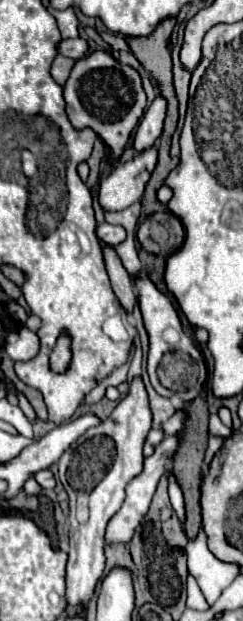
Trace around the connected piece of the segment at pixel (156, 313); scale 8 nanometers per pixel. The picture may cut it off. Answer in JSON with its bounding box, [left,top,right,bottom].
[135,277,183,329]

